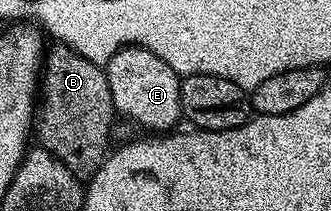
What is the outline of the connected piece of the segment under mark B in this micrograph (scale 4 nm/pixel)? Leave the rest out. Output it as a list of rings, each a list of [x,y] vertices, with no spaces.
[[[55,43],[52,48],[45,55],[40,78],[36,142],[59,158],[75,176],[88,180],[102,167],[102,161],[111,149],[110,125],[116,119],[111,88],[103,67],[85,60],[62,43]]]

